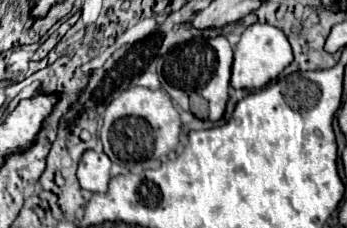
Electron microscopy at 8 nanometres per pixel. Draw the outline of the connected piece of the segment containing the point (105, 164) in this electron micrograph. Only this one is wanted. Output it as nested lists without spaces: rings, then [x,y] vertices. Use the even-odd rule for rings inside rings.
[[[85,151],[85,155],[81,157],[79,169],[77,169],[77,179],[81,183],[83,189],[87,191],[97,191],[97,193],[105,193],[107,191],[107,183],[111,179],[111,159],[101,151]]]

